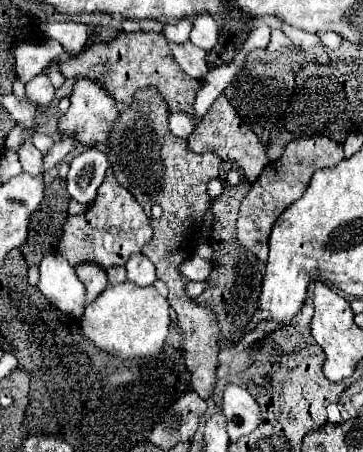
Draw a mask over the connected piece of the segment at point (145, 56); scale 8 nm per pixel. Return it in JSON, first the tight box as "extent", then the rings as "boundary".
{"extent":[59,32,201,114],"boundary":[[[119,32],[111,42],[93,44],[79,56],[69,56],[65,62],[59,62],[59,70],[65,78],[81,76],[99,82],[123,106],[133,104],[135,92],[155,86],[165,98],[169,112],[193,114],[195,96],[201,88],[201,80],[187,76],[177,64],[161,32]]]}

